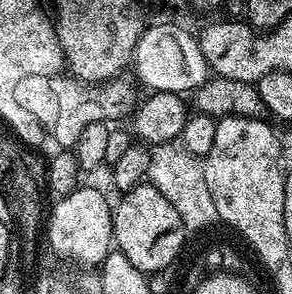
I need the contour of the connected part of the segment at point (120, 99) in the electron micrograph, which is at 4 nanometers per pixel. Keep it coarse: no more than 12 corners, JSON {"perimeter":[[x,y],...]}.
{"perimeter":[[115,76],[88,85],[50,78],[59,103],[53,126],[73,149],[87,125],[128,118],[139,99],[136,80]]}

